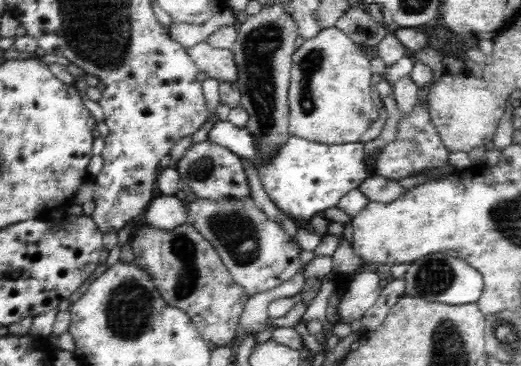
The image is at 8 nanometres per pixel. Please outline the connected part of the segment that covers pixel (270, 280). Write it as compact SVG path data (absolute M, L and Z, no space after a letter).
M233 195L218 199L198 197L188 203L188 214L187 223L215 247L234 282L244 288L248 296L278 287L303 267L296 240L286 233L282 224L268 217L250 195L243 199Z

